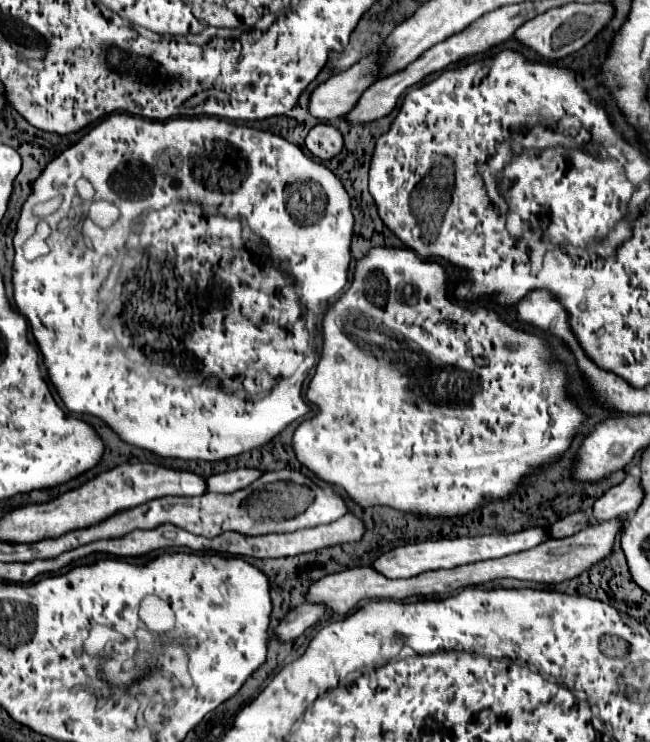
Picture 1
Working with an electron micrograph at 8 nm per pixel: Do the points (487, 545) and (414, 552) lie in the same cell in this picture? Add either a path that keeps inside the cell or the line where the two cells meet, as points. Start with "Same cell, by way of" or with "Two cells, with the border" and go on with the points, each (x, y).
Same cell, by way of (423, 556)

